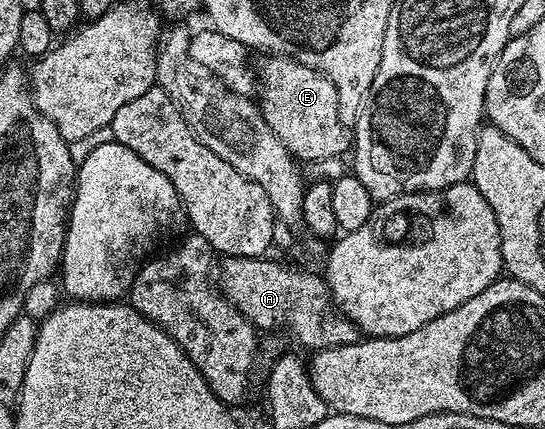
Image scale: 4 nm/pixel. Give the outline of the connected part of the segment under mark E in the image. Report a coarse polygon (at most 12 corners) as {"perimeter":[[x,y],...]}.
{"perimeter":[[264,54],[262,118],[297,161],[350,148],[318,70]]}

